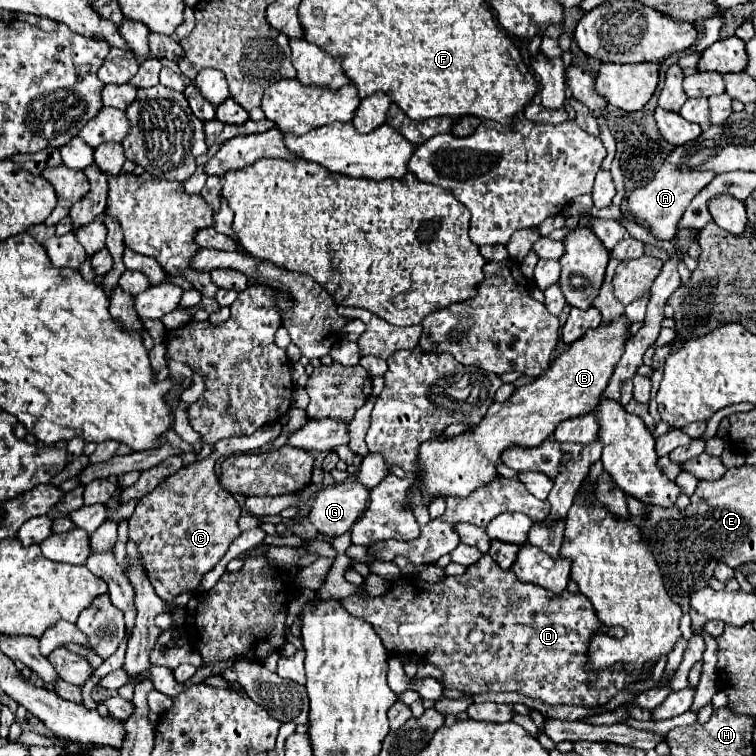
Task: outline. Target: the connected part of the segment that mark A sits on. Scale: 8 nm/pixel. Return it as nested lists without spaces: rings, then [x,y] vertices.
[[[664,163],[662,169],[656,173],[656,177],[640,189],[634,189],[634,193],[628,199],[628,213],[630,217],[644,225],[646,229],[650,229],[650,233],[658,239],[666,239],[670,241],[676,235],[676,225],[682,217],[682,213],[686,211],[686,207],[690,205],[690,201],[714,179],[714,173],[710,171],[680,171],[678,167]]]

